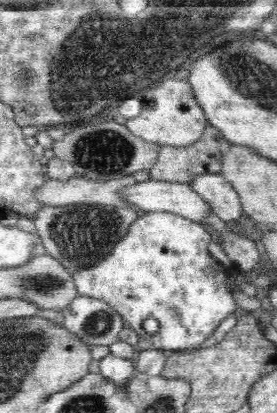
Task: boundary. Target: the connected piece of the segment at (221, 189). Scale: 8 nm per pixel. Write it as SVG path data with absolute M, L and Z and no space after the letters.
M220 173L198 174L188 184L207 200L212 212L225 223L240 220L240 216L244 214L238 194Z

